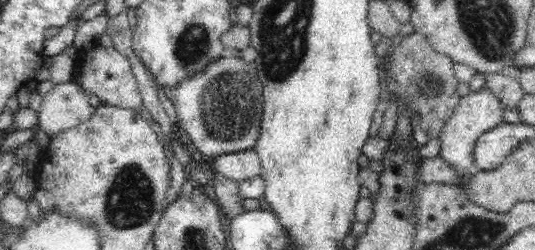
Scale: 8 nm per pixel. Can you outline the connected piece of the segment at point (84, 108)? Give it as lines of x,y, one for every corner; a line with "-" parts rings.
73,81
54,85
42,98
38,111
40,129
50,137
78,127
89,119
94,108

